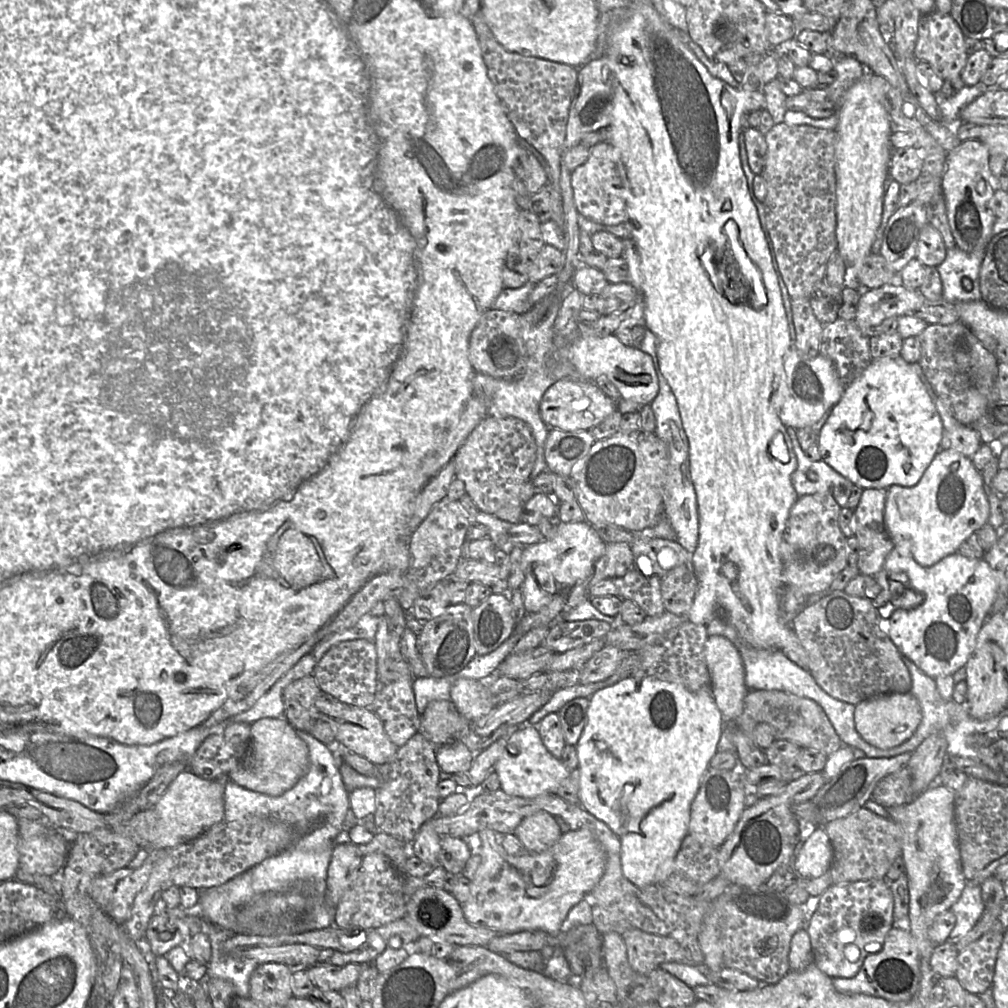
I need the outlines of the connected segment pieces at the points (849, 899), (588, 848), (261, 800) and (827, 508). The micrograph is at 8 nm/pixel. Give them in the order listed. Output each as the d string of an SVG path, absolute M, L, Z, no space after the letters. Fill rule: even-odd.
M887 879L832 884L818 897L806 929L813 962L830 978L852 978L865 957L880 949L893 925L893 896Z
M484 829L462 839L471 848L472 854L481 856L481 863L471 880L471 896L462 904L464 917L469 924L493 929L498 934L541 930L552 936L560 935L566 926L569 910L587 897L604 873L604 850L587 829L569 830L548 850L542 853L530 852L523 856L508 854L494 830Z
M296 730L306 743L309 752L309 769L298 782L279 795L267 795L244 788L225 778L224 819L235 821L244 816L271 816L291 824L301 837L287 850L269 857L224 884L198 890L196 911L204 919L204 933L209 937L212 958L207 975L230 981L237 996L249 997L249 981L252 972L260 965L254 960L235 957L223 950L223 944L232 936L226 930L235 927L236 912L255 897L266 893L279 893L300 882L310 882L323 895L326 888L328 867L336 843L345 838L345 828L353 824L364 825L372 834L380 833L373 816L361 820L352 819L348 791L339 768L339 755L334 745L326 745L308 732Z
M830 493L801 496L793 504L780 546L784 585L793 586L805 595L823 592L848 565L847 538L838 523L840 510ZM822 546L830 546L833 550L832 557L825 562L816 559L816 552Z

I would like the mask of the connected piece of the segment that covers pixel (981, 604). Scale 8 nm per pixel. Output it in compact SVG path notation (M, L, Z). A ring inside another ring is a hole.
M894 546L881 570L873 577L880 591L872 602L879 610L882 619L888 620L880 621L878 624L888 634L903 658L911 660L921 671L932 678L953 675L959 668L966 665L975 648L977 635L998 599L996 573L983 558L967 558L955 552L933 566L923 567L915 561L907 546ZM910 590L915 592L915 596L909 593Z

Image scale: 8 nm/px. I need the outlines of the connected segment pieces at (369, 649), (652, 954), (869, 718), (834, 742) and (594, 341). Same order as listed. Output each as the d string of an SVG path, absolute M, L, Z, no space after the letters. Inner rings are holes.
M356 639L332 646L316 663L313 676L321 691L348 706L371 708L376 691L377 651L373 641Z
M637 928L625 931L622 935L627 958L632 969L648 975L664 962L697 964L692 960L686 947L669 936L644 932Z
M910 692L878 695L855 705L854 723L857 732L867 743L882 750L899 746L908 740L921 719L921 706Z
M779 690L749 691L744 698L744 712L756 722L769 724L775 740L787 740L800 748L816 749L827 756L843 745L824 710L809 698Z
M580 334L573 346L573 362L586 380L595 381L600 376L608 378L617 388L621 399L632 400L640 405L645 405L650 404L658 393L659 382L651 356L639 348L624 345L614 334L602 337Z

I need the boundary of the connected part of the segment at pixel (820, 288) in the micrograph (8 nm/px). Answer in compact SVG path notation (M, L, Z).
M825 277L816 284L810 297L810 304L822 325L837 319L842 298L841 289L842 287L830 285Z

